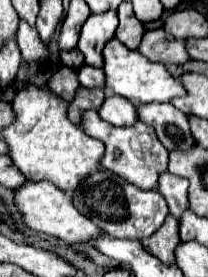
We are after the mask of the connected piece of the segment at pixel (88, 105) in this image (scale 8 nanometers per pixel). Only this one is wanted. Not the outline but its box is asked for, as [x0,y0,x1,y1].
[69,87,105,125]

